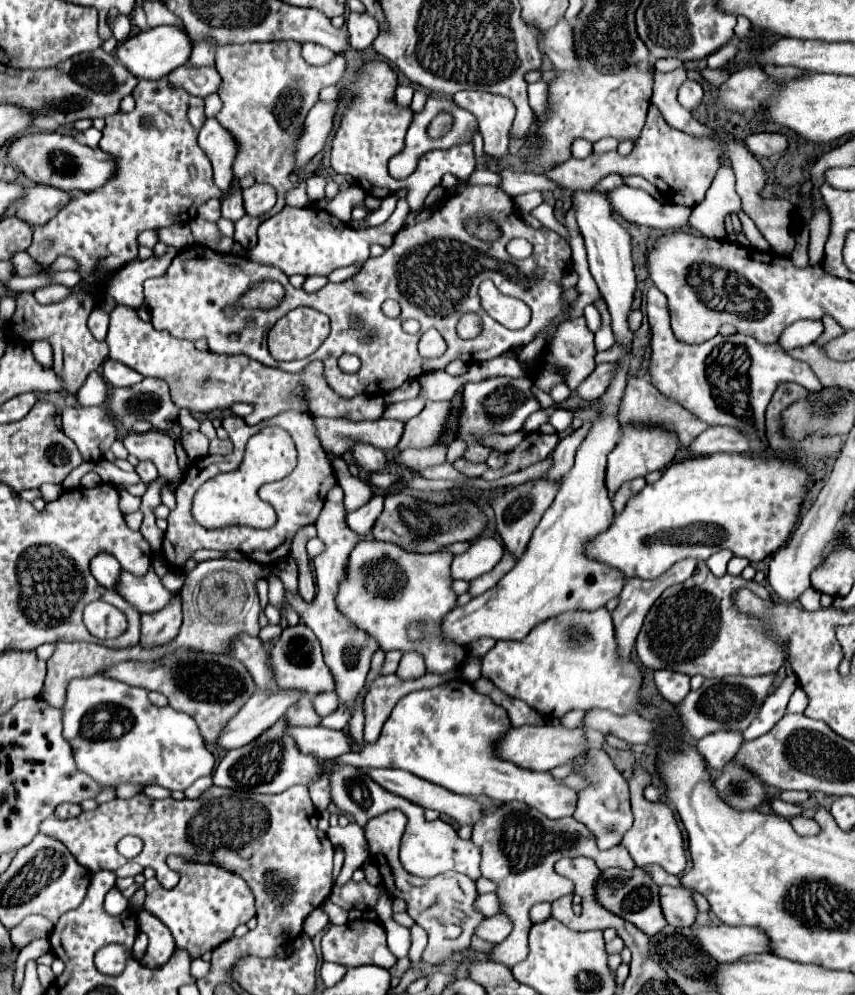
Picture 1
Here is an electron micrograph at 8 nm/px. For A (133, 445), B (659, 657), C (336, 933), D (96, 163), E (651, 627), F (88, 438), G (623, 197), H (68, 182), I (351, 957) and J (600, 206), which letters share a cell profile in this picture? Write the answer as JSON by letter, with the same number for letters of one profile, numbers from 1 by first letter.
{"A":1,"B":2,"C":3,"D":4,"E":2,"F":5,"G":6,"H":4,"I":3,"J":7}

